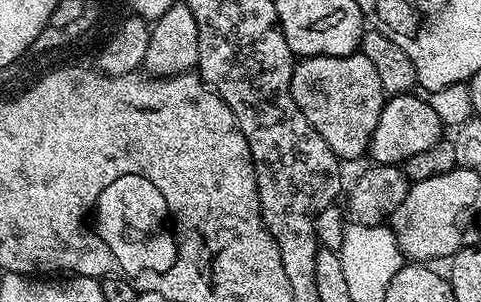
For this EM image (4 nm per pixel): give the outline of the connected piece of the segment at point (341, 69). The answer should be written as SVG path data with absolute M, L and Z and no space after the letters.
M306 55L298 58L293 65L289 92L303 117L311 121L319 137L323 137L337 154L338 160L357 159L368 152L369 138L375 125L379 125L379 113L387 93L375 73L375 65L371 65L365 55Z

